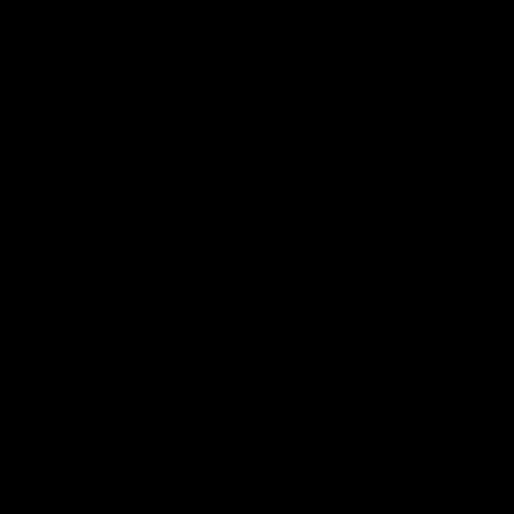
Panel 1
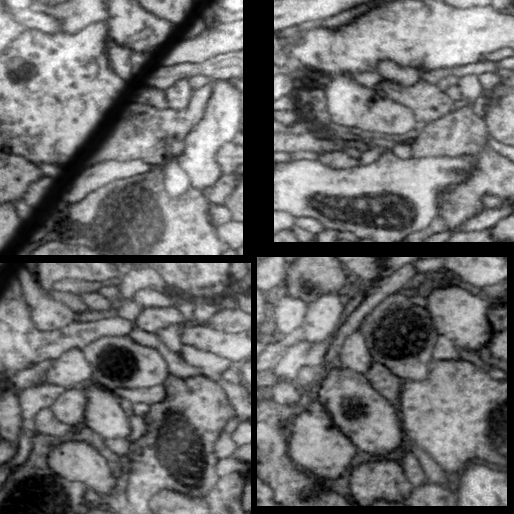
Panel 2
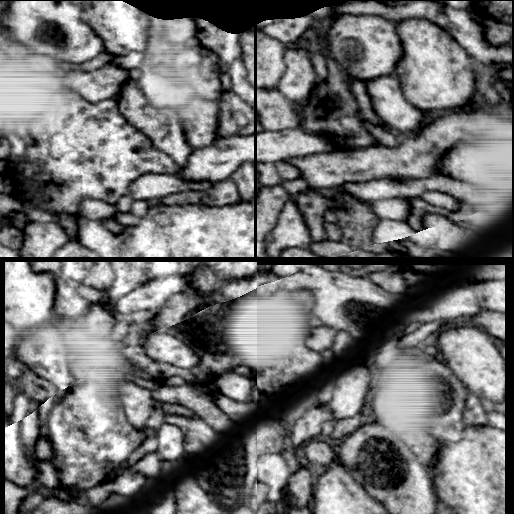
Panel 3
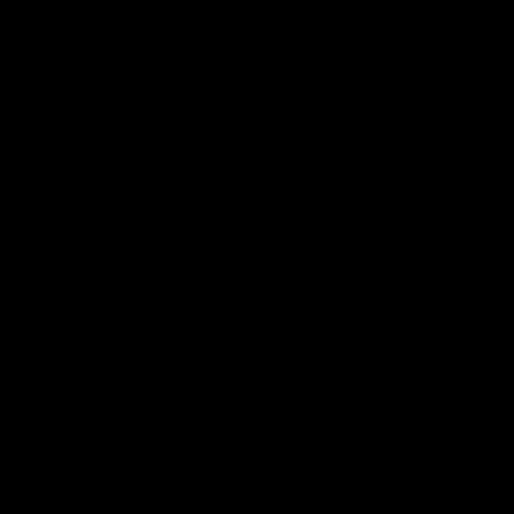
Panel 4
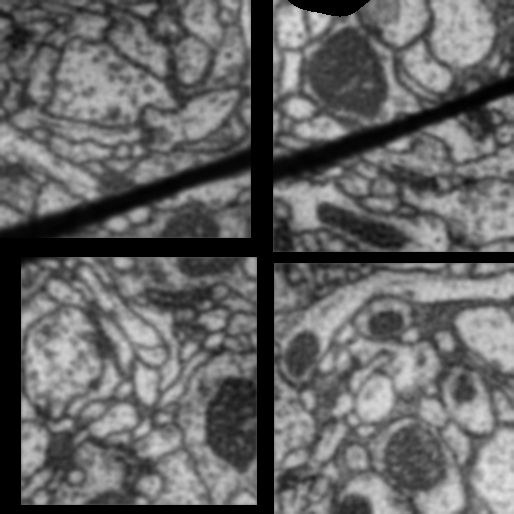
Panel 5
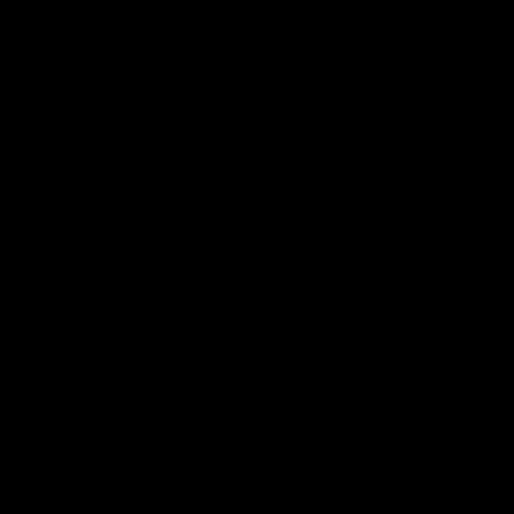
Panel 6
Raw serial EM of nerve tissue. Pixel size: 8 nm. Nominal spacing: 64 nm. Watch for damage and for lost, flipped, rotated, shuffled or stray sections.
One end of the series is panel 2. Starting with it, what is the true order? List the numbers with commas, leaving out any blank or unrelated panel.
2, 3, 5

